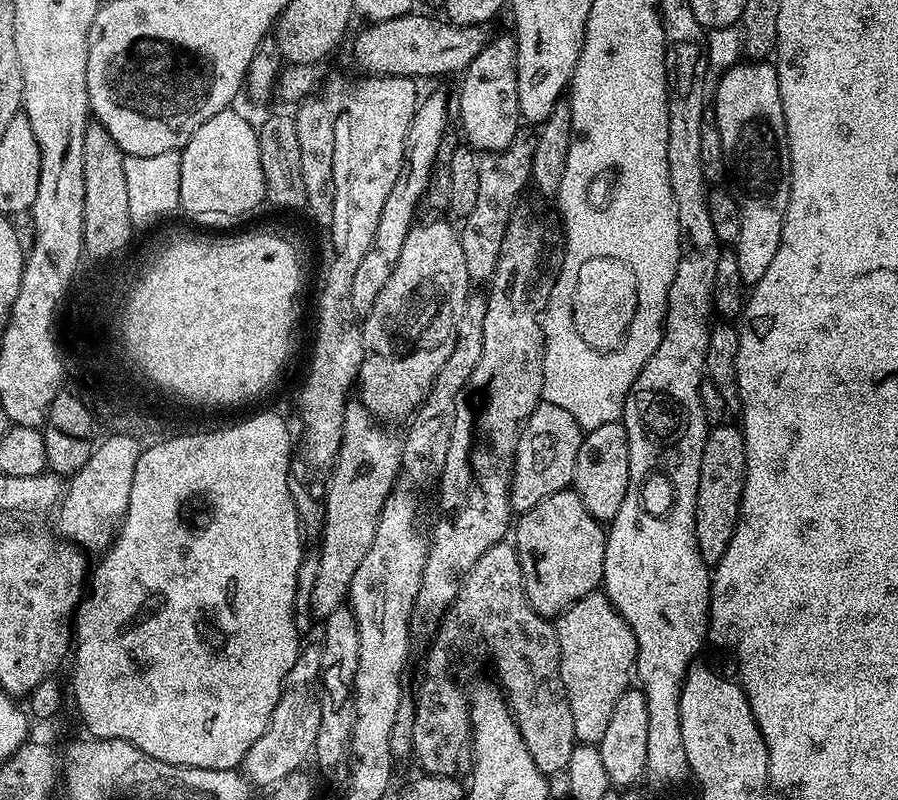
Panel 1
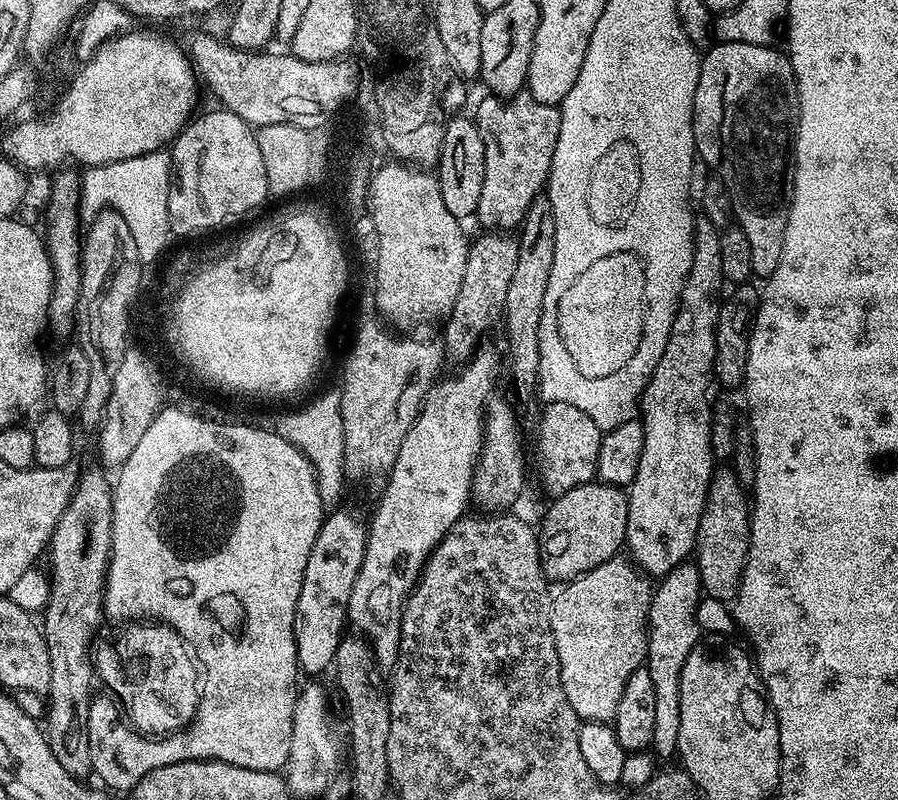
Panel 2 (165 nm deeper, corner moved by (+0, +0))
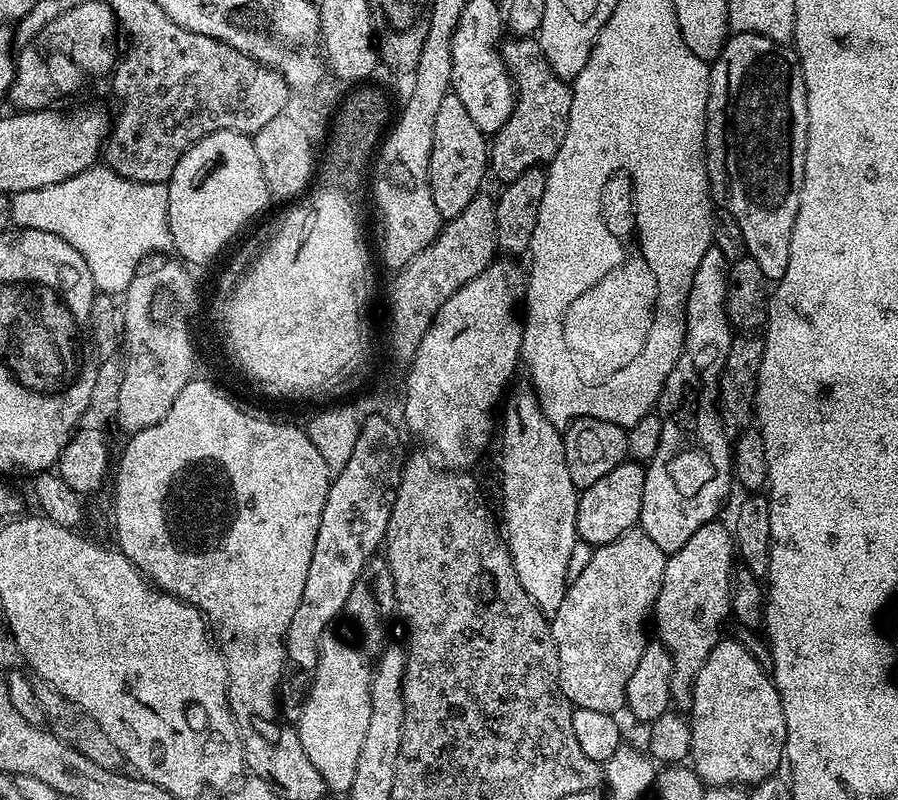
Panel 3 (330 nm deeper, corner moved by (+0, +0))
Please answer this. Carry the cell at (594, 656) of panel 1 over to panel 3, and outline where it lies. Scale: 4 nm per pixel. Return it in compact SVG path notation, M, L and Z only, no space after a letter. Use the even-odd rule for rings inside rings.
M639 526L591 552L584 569L571 577L562 606L550 620L558 646L560 689L575 707L616 714L625 707L626 682L650 639L644 627L649 627L656 607L668 556Z

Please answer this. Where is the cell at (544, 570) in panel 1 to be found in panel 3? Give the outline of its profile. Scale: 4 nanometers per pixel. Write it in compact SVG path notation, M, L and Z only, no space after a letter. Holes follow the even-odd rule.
M631 458L614 466L610 474L602 474L598 482L580 492L578 502L578 518L576 519L576 535L588 546L599 546L606 542L614 542L618 534L637 527L642 510L642 494L646 486L646 468L643 463Z

